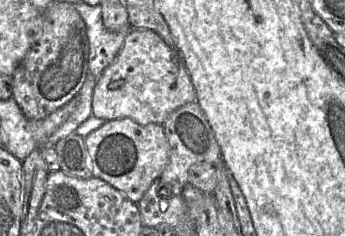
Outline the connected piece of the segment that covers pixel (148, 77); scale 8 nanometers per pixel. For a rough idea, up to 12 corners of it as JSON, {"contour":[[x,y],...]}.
{"contour":[[131,29],[92,116],[162,125],[195,100],[179,51]]}

